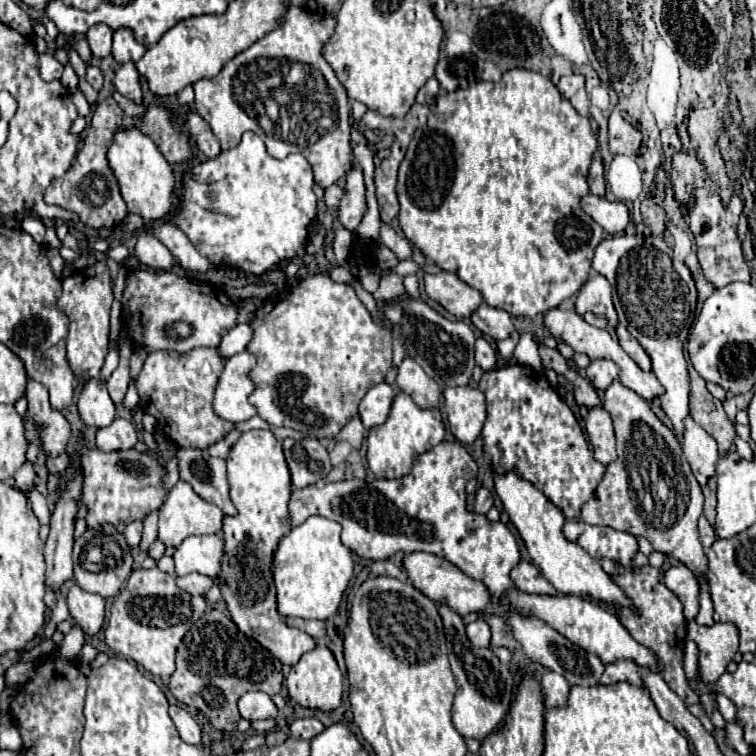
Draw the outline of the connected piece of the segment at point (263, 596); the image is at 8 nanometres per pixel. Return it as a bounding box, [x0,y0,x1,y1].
[218,431,316,665]

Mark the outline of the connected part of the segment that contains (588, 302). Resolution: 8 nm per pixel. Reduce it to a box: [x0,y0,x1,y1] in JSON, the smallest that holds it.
[574,273,618,339]

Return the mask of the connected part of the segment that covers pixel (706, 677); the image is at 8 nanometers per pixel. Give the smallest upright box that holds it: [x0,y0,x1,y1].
[686,621,738,681]

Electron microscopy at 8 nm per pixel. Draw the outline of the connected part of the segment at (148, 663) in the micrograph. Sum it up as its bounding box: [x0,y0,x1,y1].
[104,567,206,681]

